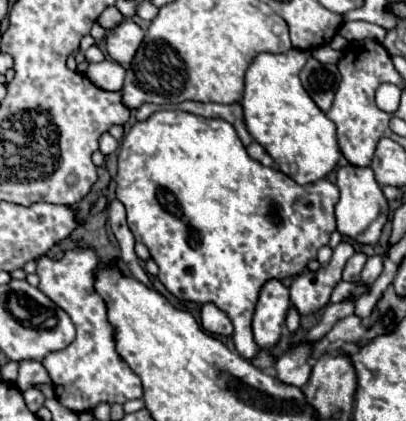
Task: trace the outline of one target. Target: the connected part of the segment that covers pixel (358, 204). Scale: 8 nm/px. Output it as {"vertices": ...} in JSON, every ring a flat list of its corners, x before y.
{"vertices":[[345,165,337,169,337,187,341,191,341,197,335,205,335,217,337,217,337,231,341,235,347,235,359,243,377,243,381,229,387,221,387,199,383,197,373,169,371,167,357,167,357,165]]}

